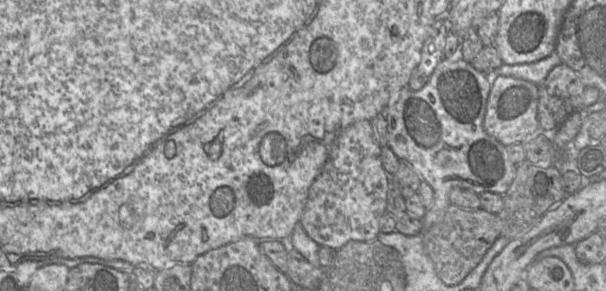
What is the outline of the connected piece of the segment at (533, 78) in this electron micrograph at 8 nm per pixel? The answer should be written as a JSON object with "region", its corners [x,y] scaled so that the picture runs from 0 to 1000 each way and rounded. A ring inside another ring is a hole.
{"region":[[[913,179],[904,196],[878,216],[848,223],[830,216],[823,234],[809,244],[804,258],[809,265],[822,258],[848,265],[889,296],[903,265],[904,251],[924,216],[926,206],[922,192],[917,179]]]}

